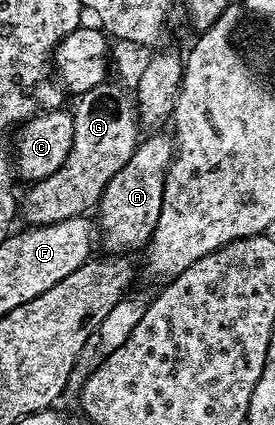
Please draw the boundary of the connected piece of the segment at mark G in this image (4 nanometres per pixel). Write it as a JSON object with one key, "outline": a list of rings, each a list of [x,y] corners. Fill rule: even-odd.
{"outline":[[[112,81],[99,83],[97,87],[92,87],[89,89],[85,95],[79,96],[75,102],[76,107],[74,106],[74,110],[72,111],[72,120],[74,121],[74,139],[70,145],[68,156],[66,157],[64,164],[61,165],[57,171],[50,173],[50,177],[35,180],[35,182],[29,186],[32,188],[30,188],[29,191],[25,193],[25,195],[23,192],[22,219],[25,219],[25,224],[44,227],[48,223],[57,223],[58,221],[66,221],[67,219],[74,219],[83,216],[85,213],[88,213],[84,211],[90,210],[91,207],[93,210],[93,208],[99,204],[102,193],[106,189],[106,185],[110,185],[110,177],[114,177],[114,175],[118,173],[120,169],[122,169],[122,165],[126,165],[126,161],[130,161],[130,157],[134,153],[134,149],[136,148],[137,143],[139,143],[142,138],[142,124],[136,114],[136,104],[134,102],[133,96],[129,94],[129,92],[127,95],[127,93],[124,92],[122,88],[115,87],[115,85],[112,84]]]}

